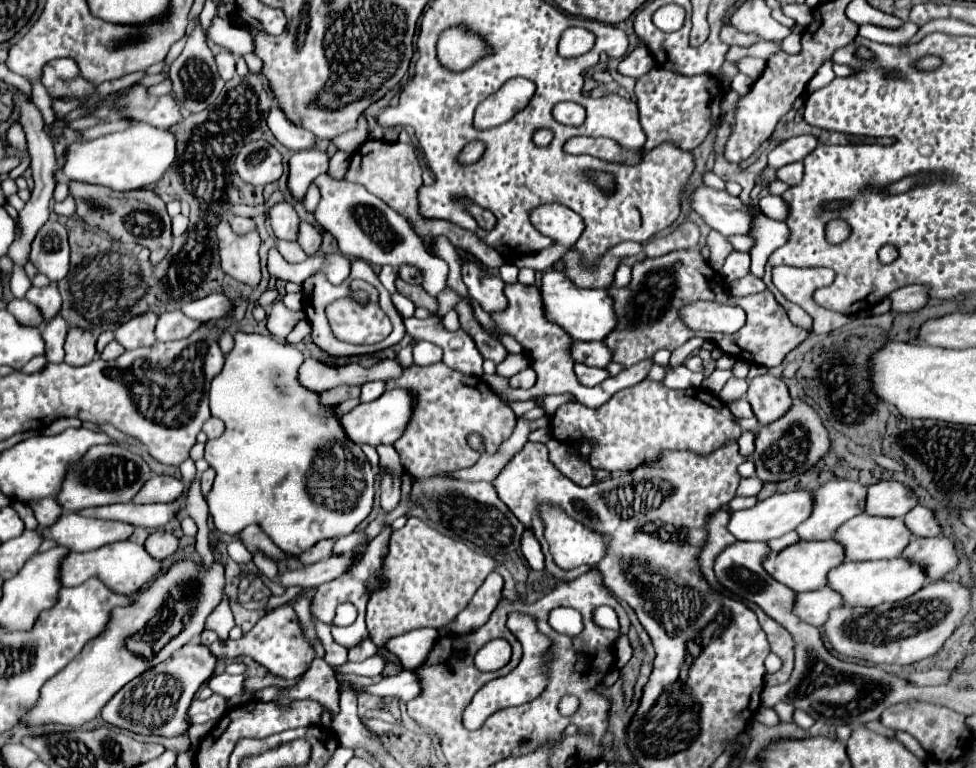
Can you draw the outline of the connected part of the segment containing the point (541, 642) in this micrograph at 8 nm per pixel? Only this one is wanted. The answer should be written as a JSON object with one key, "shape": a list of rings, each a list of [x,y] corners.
{"shape":[[[512,613],[508,617],[508,629],[516,635],[516,639],[522,643],[522,649],[524,649],[524,657],[520,661],[520,665],[506,677],[498,677],[498,679],[492,679],[490,683],[486,683],[476,695],[474,699],[466,705],[464,713],[462,713],[462,723],[464,727],[470,727],[470,729],[478,729],[486,717],[490,717],[492,713],[500,711],[507,707],[516,707],[516,705],[524,705],[528,703],[530,699],[538,697],[540,691],[546,687],[546,675],[544,675],[544,651],[551,647],[551,641],[548,641],[544,635],[538,633],[536,625],[534,625],[534,619],[530,615],[520,615],[520,613]]]}

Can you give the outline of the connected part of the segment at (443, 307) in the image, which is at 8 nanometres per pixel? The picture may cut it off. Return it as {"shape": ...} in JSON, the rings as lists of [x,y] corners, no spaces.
{"shape":[[[445,287],[437,296],[437,301],[440,307],[438,308],[437,313],[443,318],[448,311],[454,309],[453,307],[455,307],[461,301],[461,298],[454,291],[448,287]]]}

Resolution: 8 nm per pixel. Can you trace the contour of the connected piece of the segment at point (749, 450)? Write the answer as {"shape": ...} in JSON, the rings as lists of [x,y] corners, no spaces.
{"shape":[[[742,433],[742,437],[738,439],[738,447],[740,447],[742,457],[750,457],[754,453],[754,435],[752,433]]]}

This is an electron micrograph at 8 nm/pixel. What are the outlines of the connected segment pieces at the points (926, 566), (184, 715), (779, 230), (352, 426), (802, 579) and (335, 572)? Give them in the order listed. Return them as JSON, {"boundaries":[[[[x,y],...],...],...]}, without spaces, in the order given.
{"boundaries":[[[[916,537],[906,545],[906,549],[900,553],[900,557],[910,563],[920,565],[926,573],[928,583],[942,579],[958,563],[954,545],[946,537],[932,537],[932,539]]],[[[190,641],[174,651],[170,659],[150,667],[148,671],[138,675],[138,679],[126,683],[126,687],[122,687],[114,695],[114,699],[106,703],[106,707],[102,707],[102,719],[120,729],[128,729],[140,735],[182,735],[190,729],[188,707],[194,699],[194,693],[214,675],[216,663],[218,659],[206,645],[202,645],[200,641]]],[[[750,205],[750,233],[748,237],[754,241],[750,249],[752,257],[752,275],[762,279],[766,259],[772,251],[776,251],[788,239],[788,227],[782,221],[774,221],[766,217],[756,205]]],[[[392,389],[392,391],[386,391],[374,403],[356,405],[350,413],[340,417],[340,425],[342,425],[344,433],[346,433],[346,437],[356,445],[364,445],[364,443],[368,443],[372,447],[390,445],[406,429],[406,423],[410,419],[410,405],[412,405],[412,395],[408,391]]],[[[798,541],[790,547],[786,547],[780,553],[770,553],[762,559],[762,567],[766,573],[776,579],[778,583],[786,585],[788,589],[800,593],[800,591],[816,591],[826,585],[826,573],[834,567],[838,567],[844,561],[842,547],[834,541]]],[[[330,555],[310,567],[300,567],[294,571],[284,571],[278,581],[282,587],[288,585],[300,585],[300,587],[310,587],[316,589],[322,583],[328,583],[344,573],[348,573],[354,565],[358,563],[358,555]]]]}

